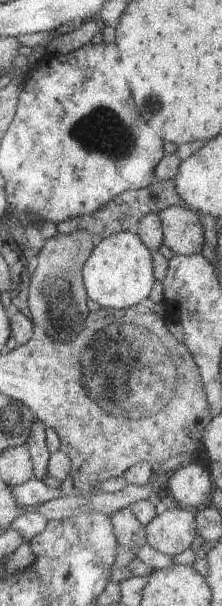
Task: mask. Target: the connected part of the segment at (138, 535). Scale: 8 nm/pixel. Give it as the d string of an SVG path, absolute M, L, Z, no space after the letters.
M130 507L118 510L110 519L114 526L118 544L132 548L134 553L137 554L139 548L147 543L146 527L135 518Z

